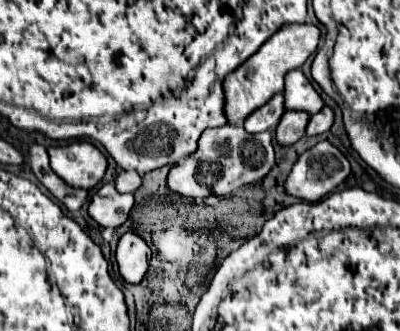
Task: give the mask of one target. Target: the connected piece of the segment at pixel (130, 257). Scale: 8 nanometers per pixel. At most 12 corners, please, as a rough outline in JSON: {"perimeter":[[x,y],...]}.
{"perimeter":[[137,232],[119,238],[115,258],[127,282],[143,280],[151,248]]}

